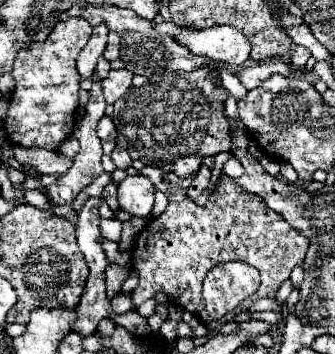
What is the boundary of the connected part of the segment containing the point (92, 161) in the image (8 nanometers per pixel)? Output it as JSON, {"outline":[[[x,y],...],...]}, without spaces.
{"outline":[[[94,78],[92,90],[90,90],[90,100],[88,100],[88,104],[86,104],[86,116],[80,120],[78,128],[74,130],[74,136],[76,136],[78,142],[80,142],[80,152],[76,154],[72,168],[70,168],[54,186],[48,188],[48,196],[50,196],[50,200],[54,200],[56,204],[70,204],[70,202],[74,202],[74,198],[78,196],[78,192],[80,192],[82,188],[86,188],[94,178],[98,178],[98,176],[102,174],[102,162],[100,162],[100,158],[102,158],[102,142],[100,142],[100,138],[96,136],[96,124],[98,124],[98,120],[104,116],[104,108],[106,108],[106,102],[104,102],[104,96],[102,96],[100,80]]]}

